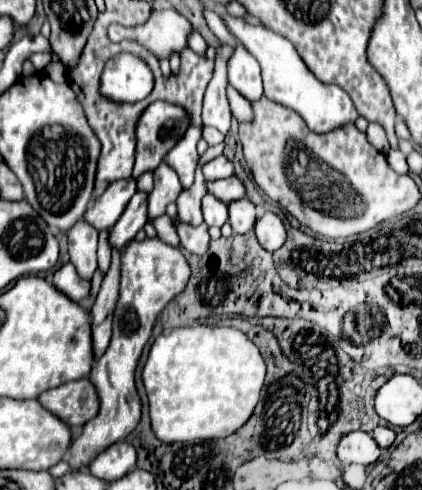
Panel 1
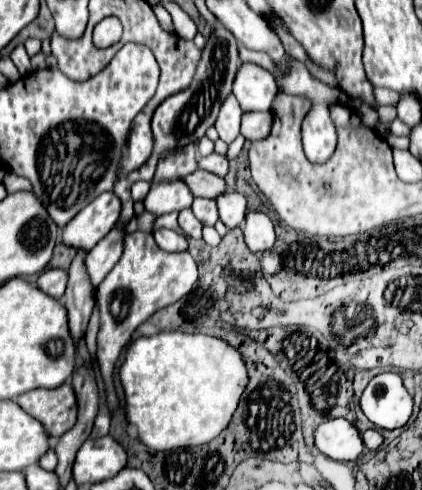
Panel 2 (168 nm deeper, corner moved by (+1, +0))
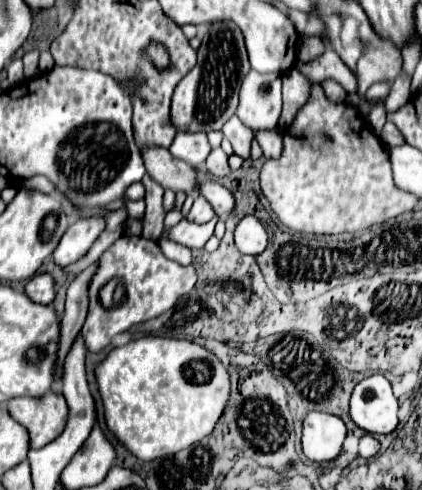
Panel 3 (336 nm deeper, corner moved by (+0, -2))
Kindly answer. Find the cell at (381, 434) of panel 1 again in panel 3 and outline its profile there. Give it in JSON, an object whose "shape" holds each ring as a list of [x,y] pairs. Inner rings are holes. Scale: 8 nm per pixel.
{"shape":[[[363,435],[361,443],[359,443],[359,455],[369,459],[369,457],[377,455],[377,451],[379,451],[379,441],[373,435]]]}

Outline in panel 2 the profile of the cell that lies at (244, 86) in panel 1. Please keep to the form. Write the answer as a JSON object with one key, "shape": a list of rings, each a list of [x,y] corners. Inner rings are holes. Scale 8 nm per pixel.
{"shape":[[[242,63],[236,73],[232,93],[242,111],[268,111],[278,87],[270,71],[256,63]]]}

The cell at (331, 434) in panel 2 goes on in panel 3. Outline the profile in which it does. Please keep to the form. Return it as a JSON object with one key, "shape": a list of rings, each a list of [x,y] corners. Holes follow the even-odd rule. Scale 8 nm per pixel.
{"shape":[[[311,411],[303,419],[301,449],[307,459],[315,463],[327,463],[341,453],[345,435],[347,435],[345,423],[339,417]]]}

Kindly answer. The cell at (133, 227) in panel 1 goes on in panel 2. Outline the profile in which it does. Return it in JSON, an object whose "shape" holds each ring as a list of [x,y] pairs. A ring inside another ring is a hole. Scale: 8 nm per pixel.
{"shape":[[[114,225],[112,233],[108,233],[104,239],[100,239],[86,255],[86,269],[94,283],[94,287],[100,285],[100,281],[108,275],[108,271],[116,265],[122,253],[122,239],[126,237],[126,225]]]}

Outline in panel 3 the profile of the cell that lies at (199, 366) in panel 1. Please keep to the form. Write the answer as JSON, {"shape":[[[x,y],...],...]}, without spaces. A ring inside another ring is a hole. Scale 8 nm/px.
{"shape":[[[149,335],[129,341],[127,345],[113,349],[95,367],[95,379],[109,431],[141,461],[173,455],[207,437],[229,401],[229,373],[221,361],[205,347],[185,339]]]}

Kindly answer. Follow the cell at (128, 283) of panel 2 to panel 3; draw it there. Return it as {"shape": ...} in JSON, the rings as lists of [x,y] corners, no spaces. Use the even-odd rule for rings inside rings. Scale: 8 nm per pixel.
{"shape":[[[121,235],[97,261],[97,271],[93,273],[93,279],[89,281],[89,313],[87,321],[81,329],[81,335],[85,339],[85,345],[89,351],[101,351],[109,345],[109,341],[117,335],[127,331],[135,323],[149,321],[153,317],[159,317],[161,313],[169,311],[177,299],[189,289],[193,289],[197,281],[193,265],[179,265],[171,259],[167,259],[161,253],[161,247],[157,241],[149,241],[145,237],[137,235]],[[115,281],[115,291],[111,305],[105,307],[101,303],[99,291]]]}

